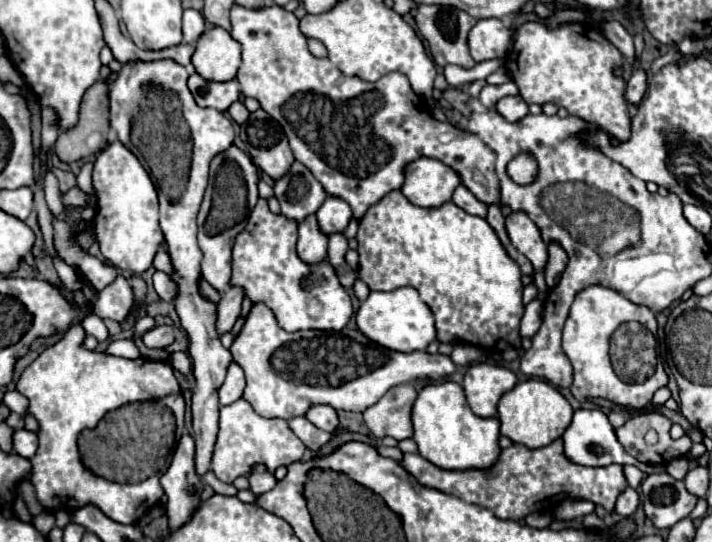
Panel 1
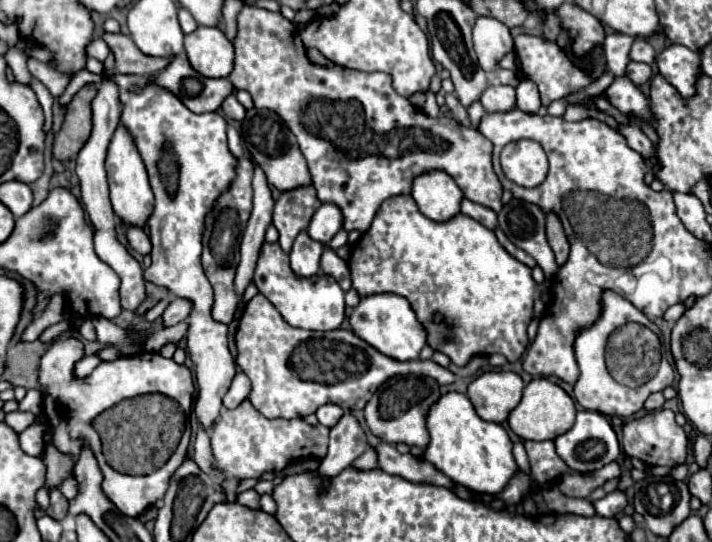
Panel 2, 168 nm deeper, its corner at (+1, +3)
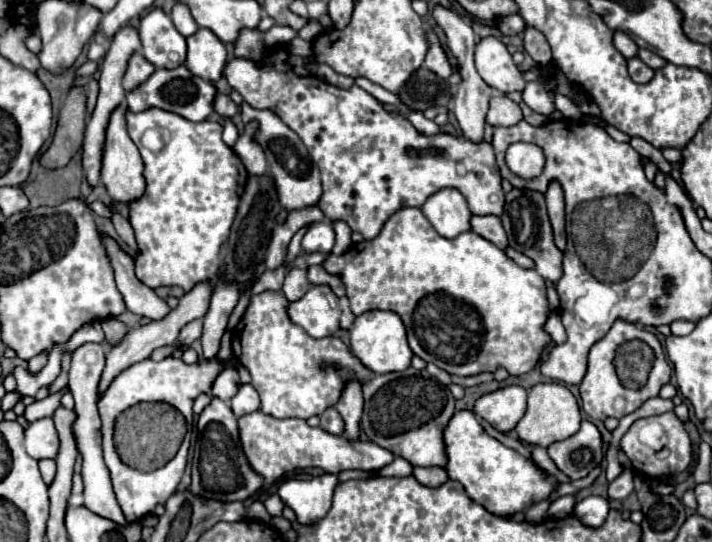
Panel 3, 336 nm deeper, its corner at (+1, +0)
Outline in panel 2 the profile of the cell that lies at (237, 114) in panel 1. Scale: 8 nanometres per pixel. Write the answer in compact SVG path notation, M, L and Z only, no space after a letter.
M234 93L228 95L228 97L224 99L224 103L222 103L222 111L224 111L224 115L226 115L228 119L234 119L234 121L244 119L244 115L246 115L246 109L238 103L238 99L236 99Z

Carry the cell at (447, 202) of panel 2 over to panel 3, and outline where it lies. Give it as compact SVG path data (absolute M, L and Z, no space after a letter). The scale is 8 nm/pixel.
M442 188L434 192L420 210L434 230L444 238L454 238L470 230L472 214L466 206L466 198L462 198L462 194L454 188Z

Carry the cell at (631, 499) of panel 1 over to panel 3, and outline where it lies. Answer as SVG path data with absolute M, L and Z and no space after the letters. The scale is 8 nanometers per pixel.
M588 496L574 506L574 516L580 518L580 522L586 522L586 526L600 526L606 520L608 512L610 504L600 496Z

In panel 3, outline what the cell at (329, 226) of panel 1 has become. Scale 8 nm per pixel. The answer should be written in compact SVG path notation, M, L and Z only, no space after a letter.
M314 222L302 240L304 252L330 252L334 246L334 228L330 222Z

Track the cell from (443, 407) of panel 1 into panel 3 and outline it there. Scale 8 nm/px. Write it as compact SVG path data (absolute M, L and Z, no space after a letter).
M456 410L452 414L444 428L444 446L448 458L446 472L450 480L462 484L464 492L492 514L516 514L526 506L548 498L554 490L554 484L546 472L538 470L516 450L488 436L470 410Z

